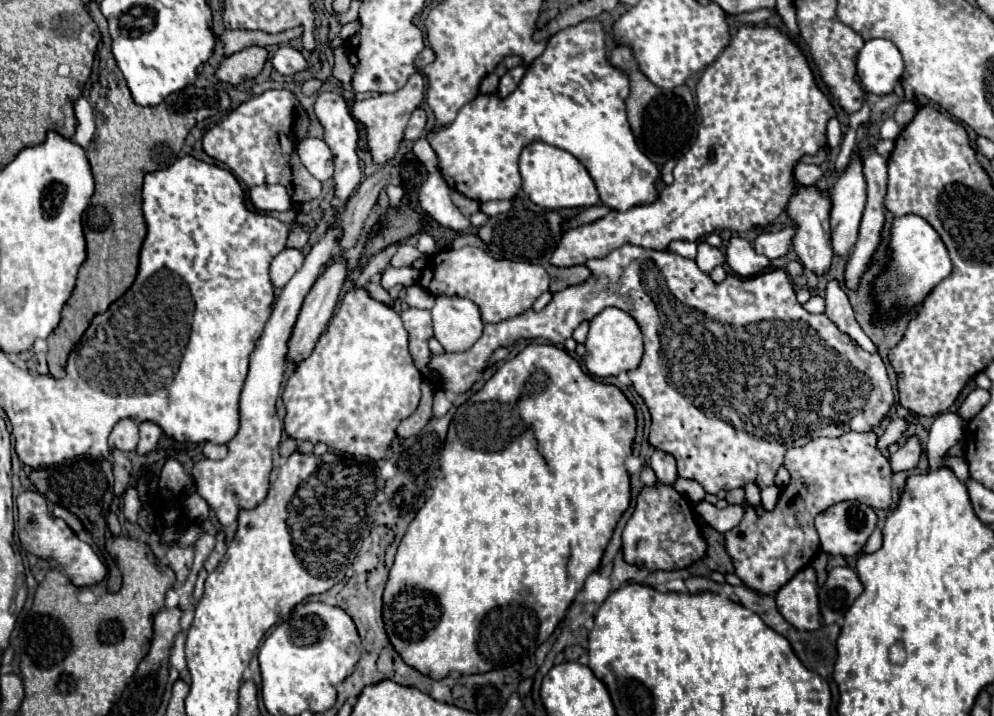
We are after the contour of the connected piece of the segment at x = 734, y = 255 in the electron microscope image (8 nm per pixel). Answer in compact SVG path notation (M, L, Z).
M732 238L726 246L726 262L740 278L752 278L770 266L766 256L754 252L754 248L744 238Z

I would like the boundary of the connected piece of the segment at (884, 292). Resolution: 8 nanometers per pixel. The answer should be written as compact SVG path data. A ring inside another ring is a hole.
M916 214L900 216L892 224L892 264L884 276L876 280L874 298L880 302L880 310L886 318L900 312L908 312L914 304L920 304L930 290L952 272L952 262L940 234Z

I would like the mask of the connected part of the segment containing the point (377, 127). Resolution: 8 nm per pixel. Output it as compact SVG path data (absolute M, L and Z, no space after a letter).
M412 74L403 88L392 94L380 94L376 98L368 98L362 102L354 102L352 106L352 116L366 128L366 138L368 138L368 146L372 152L374 162L382 164L386 160L390 160L396 150L398 144L402 142L404 136L404 128L410 120L410 114L420 106L425 96L425 82L420 74Z

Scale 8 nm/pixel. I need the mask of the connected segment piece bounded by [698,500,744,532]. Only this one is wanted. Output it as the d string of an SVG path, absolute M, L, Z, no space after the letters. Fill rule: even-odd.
M702 500L702 502L698 504L698 508L700 508L702 520L704 520L708 526L712 526L714 530L718 530L718 532L728 532L728 530L732 530L732 528L742 520L742 516L744 516L744 510L742 510L742 508L716 510L716 506L710 504L710 502L706 502L706 500Z

